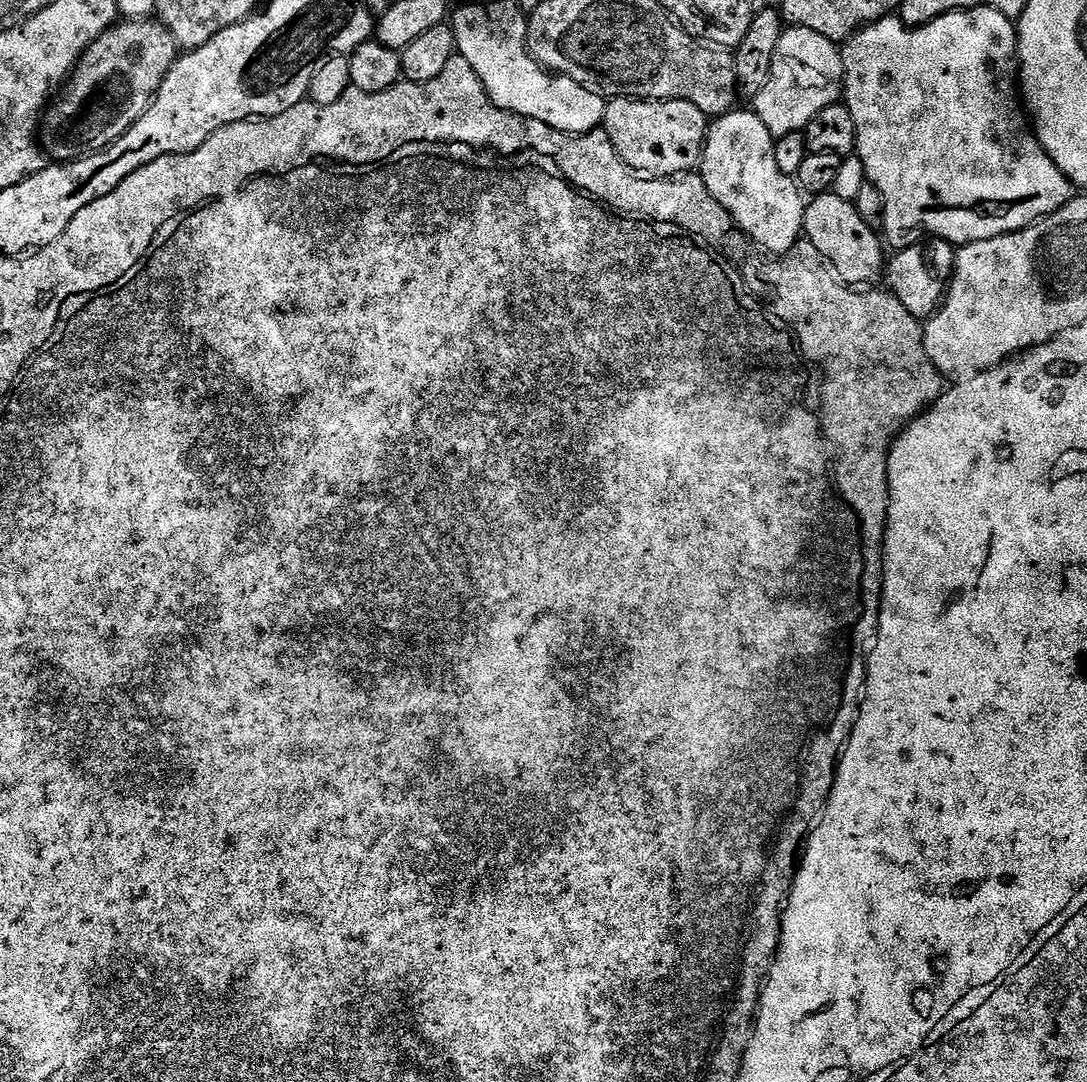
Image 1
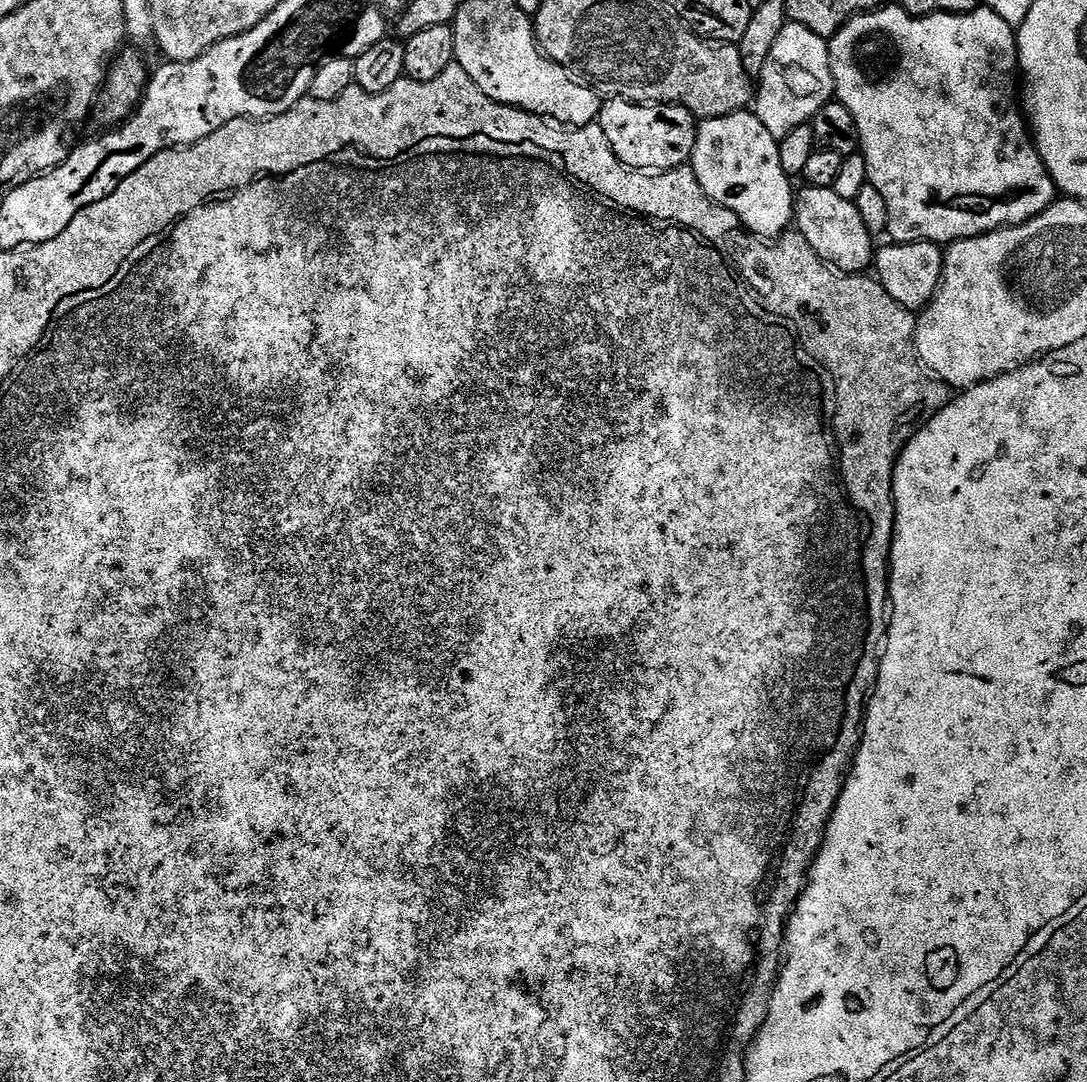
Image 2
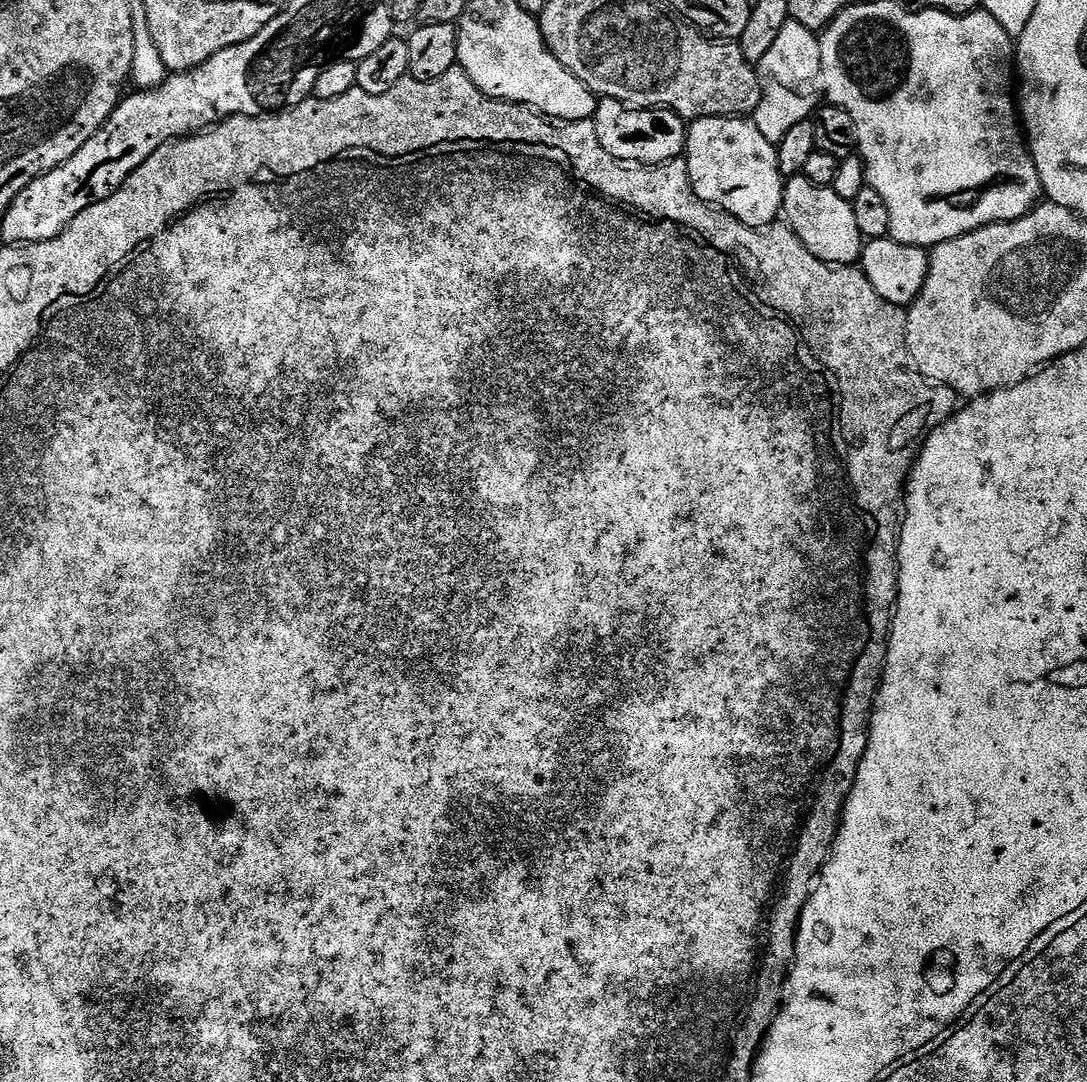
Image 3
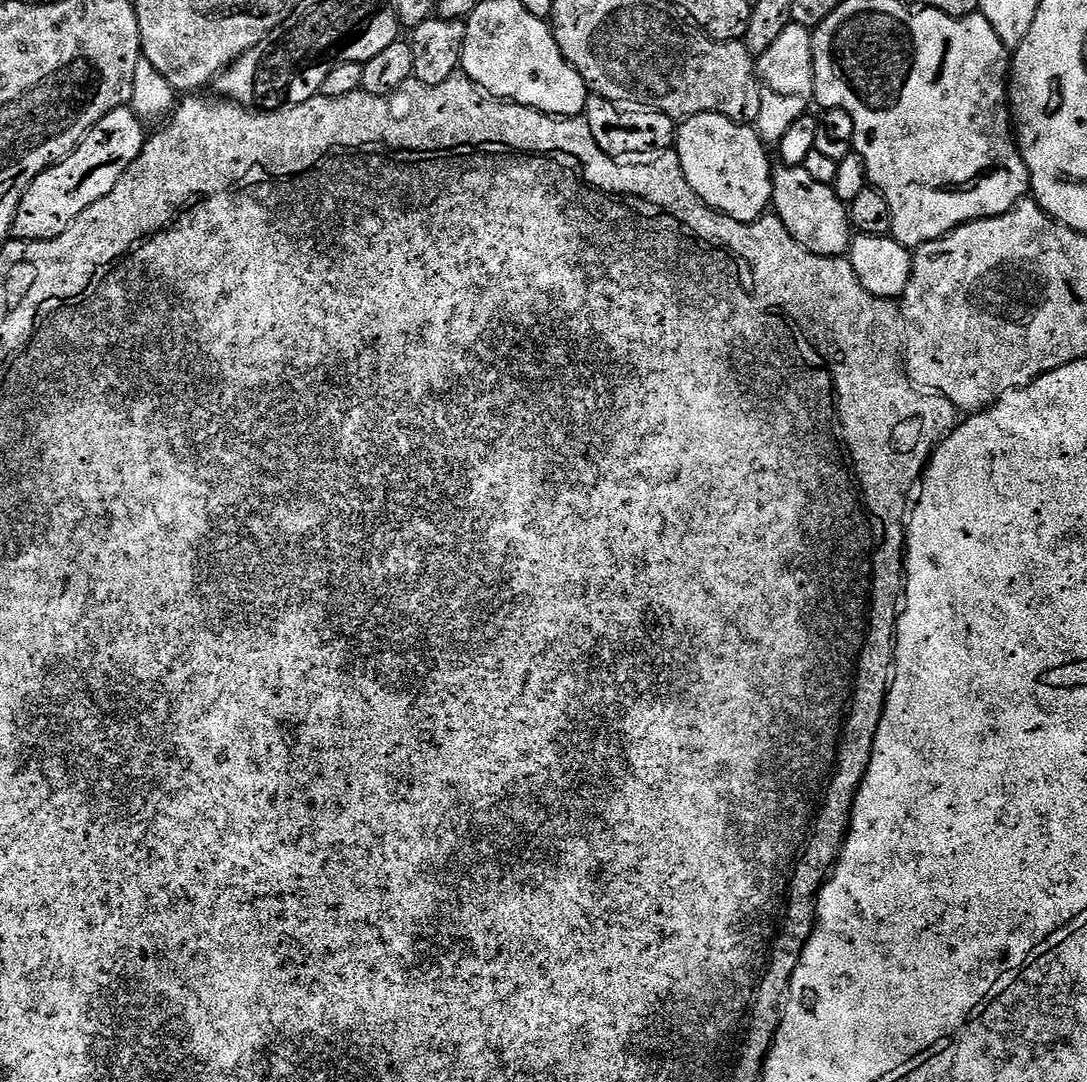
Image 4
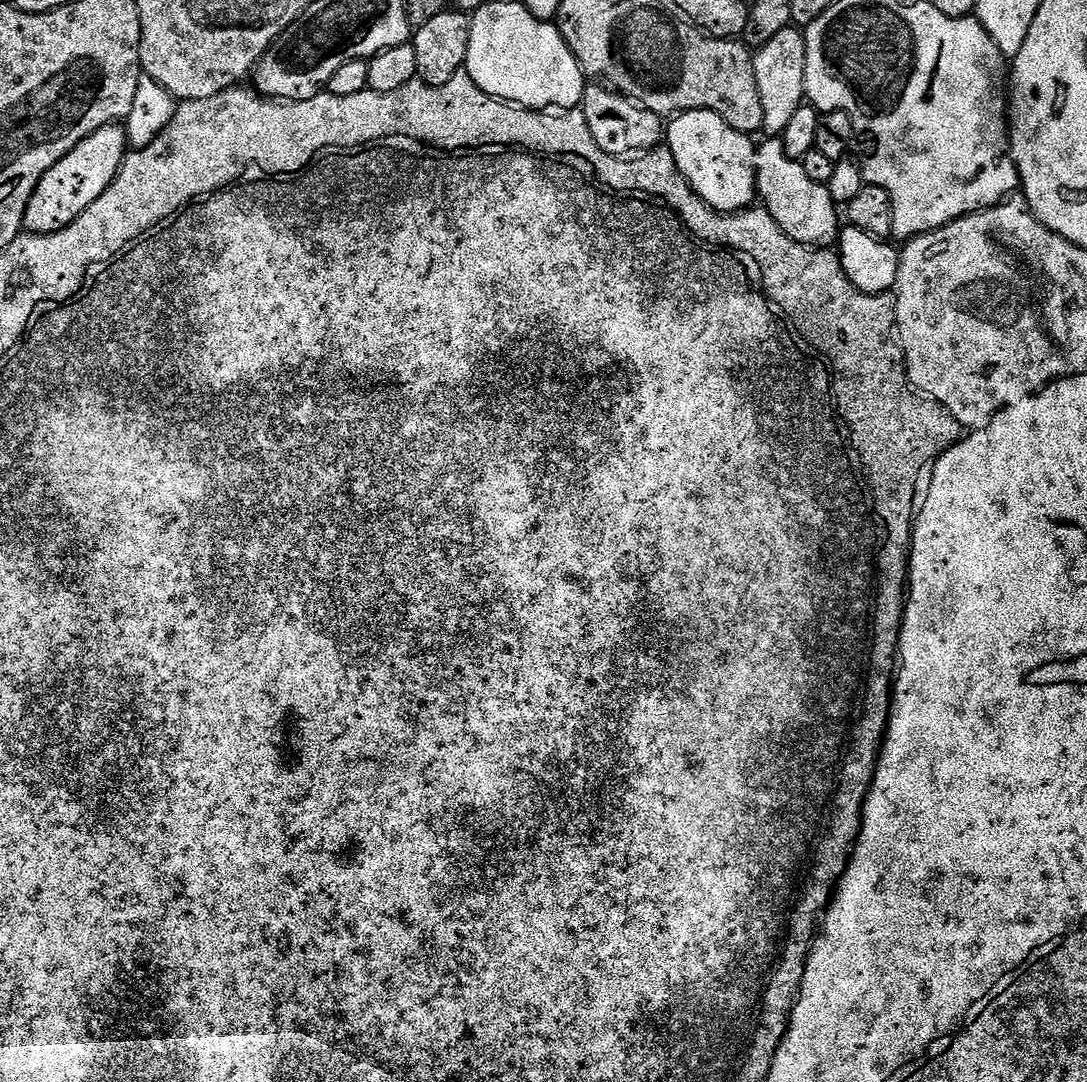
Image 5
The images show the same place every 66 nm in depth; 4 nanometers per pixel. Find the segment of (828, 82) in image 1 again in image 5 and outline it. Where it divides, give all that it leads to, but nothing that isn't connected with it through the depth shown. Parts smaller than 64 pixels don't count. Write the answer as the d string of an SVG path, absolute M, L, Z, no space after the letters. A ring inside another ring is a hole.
M793 26L782 30L782 34L770 38L766 46L755 49L754 78L758 78L758 98L762 98L763 131L768 134L779 134L786 130L790 117L802 107L806 97L806 42L804 33Z

